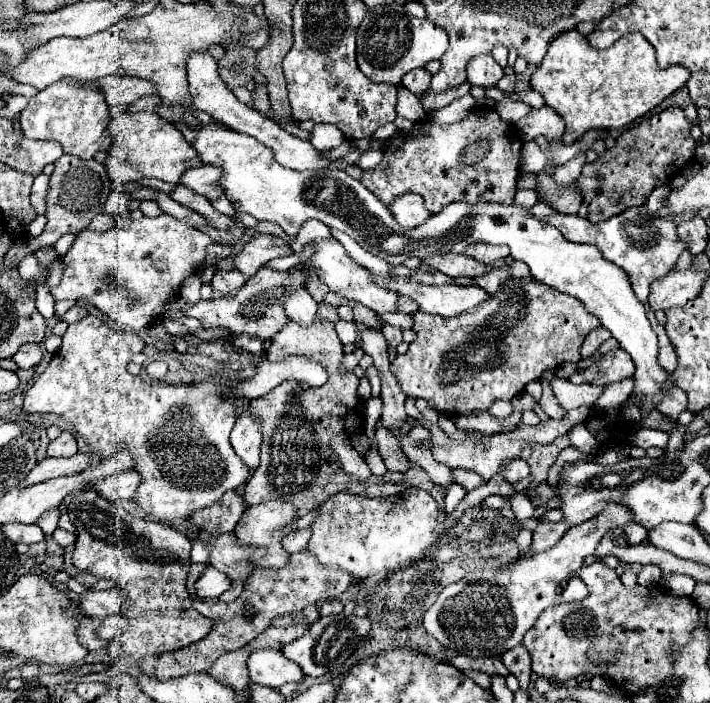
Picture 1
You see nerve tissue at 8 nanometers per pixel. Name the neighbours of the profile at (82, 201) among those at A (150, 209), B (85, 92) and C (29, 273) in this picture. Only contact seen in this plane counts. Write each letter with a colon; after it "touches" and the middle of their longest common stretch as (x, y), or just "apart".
A: apart
B: touches (78, 156)
C: touches (23, 258)

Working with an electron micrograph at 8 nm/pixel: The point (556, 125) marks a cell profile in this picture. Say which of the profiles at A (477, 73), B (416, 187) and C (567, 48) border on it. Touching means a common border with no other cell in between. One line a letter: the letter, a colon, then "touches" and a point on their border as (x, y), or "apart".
A: apart
B: touches (519, 133)
C: touches (559, 116)

